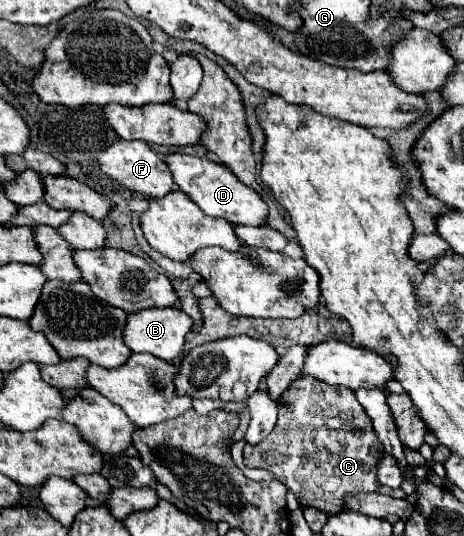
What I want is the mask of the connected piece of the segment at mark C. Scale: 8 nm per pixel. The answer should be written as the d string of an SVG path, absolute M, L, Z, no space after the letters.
M303 375L289 385L289 389L279 399L279 419L271 435L257 445L245 445L243 463L245 467L257 467L271 471L289 491L295 493L303 507L315 507L327 515L337 515L345 511L345 497L359 493L379 493L377 465L383 457L383 443L379 441L367 413L359 407L355 393L351 389L337 389L325 385L315 377Z

